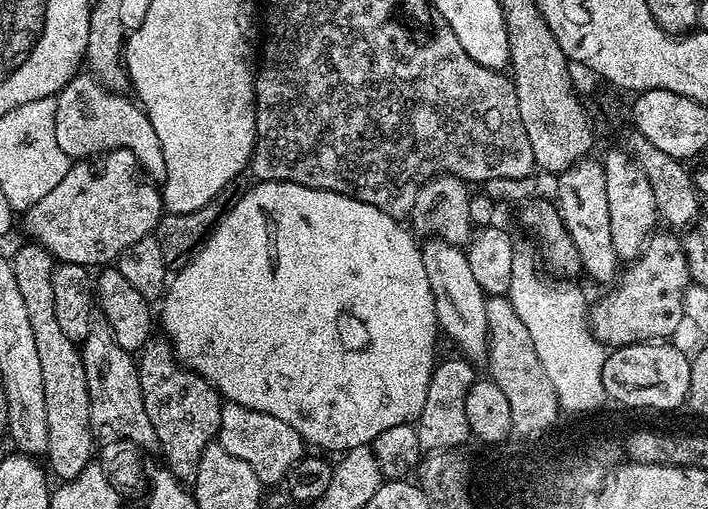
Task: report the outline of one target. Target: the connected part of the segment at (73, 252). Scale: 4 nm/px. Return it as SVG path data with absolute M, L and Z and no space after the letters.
M119 148L107 153L103 160L104 169L100 173L91 168L91 163L73 163L66 178L23 213L24 228L32 235L29 237L59 263L111 265L119 261L126 246L153 235L160 223L164 212L161 189L142 174L134 154Z

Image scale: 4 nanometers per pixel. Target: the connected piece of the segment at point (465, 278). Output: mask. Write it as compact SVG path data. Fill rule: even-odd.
M428 238L423 241L420 249L422 254L422 262L426 266L426 278L430 278L430 286L434 294L434 310L436 311L436 323L439 331L444 332L461 348L463 355L469 361L483 361L488 355L488 327L486 326L486 306L485 295L482 286L478 286L474 274L470 270L470 262L468 261L468 253L463 247L450 244L445 240L437 240Z

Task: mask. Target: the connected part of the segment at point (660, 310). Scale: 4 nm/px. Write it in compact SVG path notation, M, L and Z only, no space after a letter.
M656 230L649 235L635 260L623 269L620 288L608 292L590 308L592 335L609 349L624 344L664 342L679 330L684 318L684 292L690 277L686 266L684 245L679 235Z

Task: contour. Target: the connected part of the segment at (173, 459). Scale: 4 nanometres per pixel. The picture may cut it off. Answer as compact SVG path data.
M153 338L140 349L138 353L138 367L140 369L140 385L142 386L142 402L146 406L146 415L154 425L154 434L158 434L159 455L164 455L163 463L169 472L176 475L181 482L195 481L198 474L198 462L208 445L219 437L222 422L222 397L216 388L206 378L197 372L185 368L172 351L172 345L164 338Z

